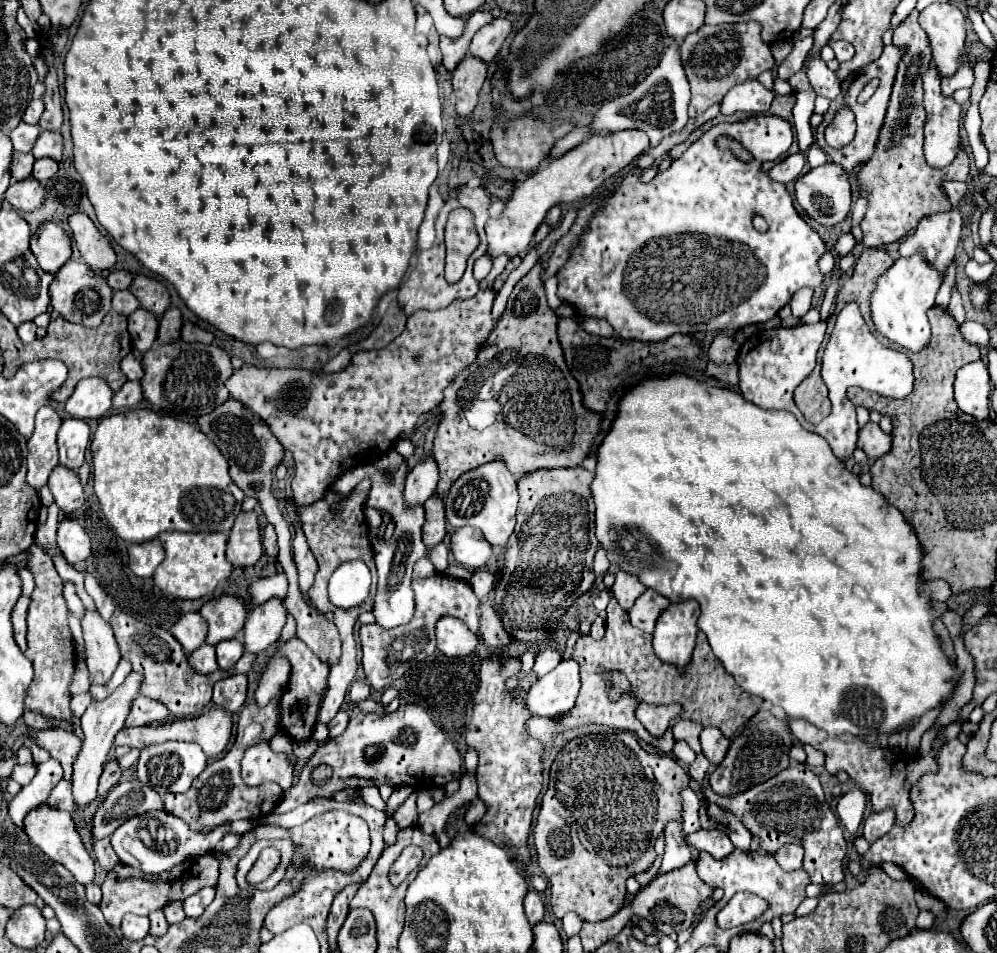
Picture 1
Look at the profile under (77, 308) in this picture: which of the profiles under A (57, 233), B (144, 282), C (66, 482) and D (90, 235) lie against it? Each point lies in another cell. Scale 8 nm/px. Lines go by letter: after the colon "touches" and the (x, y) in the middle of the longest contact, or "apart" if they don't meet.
A: touches (61, 266)
B: apart
C: apart
D: touches (89, 266)

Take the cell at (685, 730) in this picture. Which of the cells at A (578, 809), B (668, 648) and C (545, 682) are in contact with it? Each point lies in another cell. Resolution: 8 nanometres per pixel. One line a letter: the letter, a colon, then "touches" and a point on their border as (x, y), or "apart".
A: apart
B: apart
C: apart

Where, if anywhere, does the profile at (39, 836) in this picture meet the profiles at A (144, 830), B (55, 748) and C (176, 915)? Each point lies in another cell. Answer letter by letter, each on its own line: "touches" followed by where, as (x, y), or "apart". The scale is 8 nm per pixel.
A: apart
B: apart
C: apart

